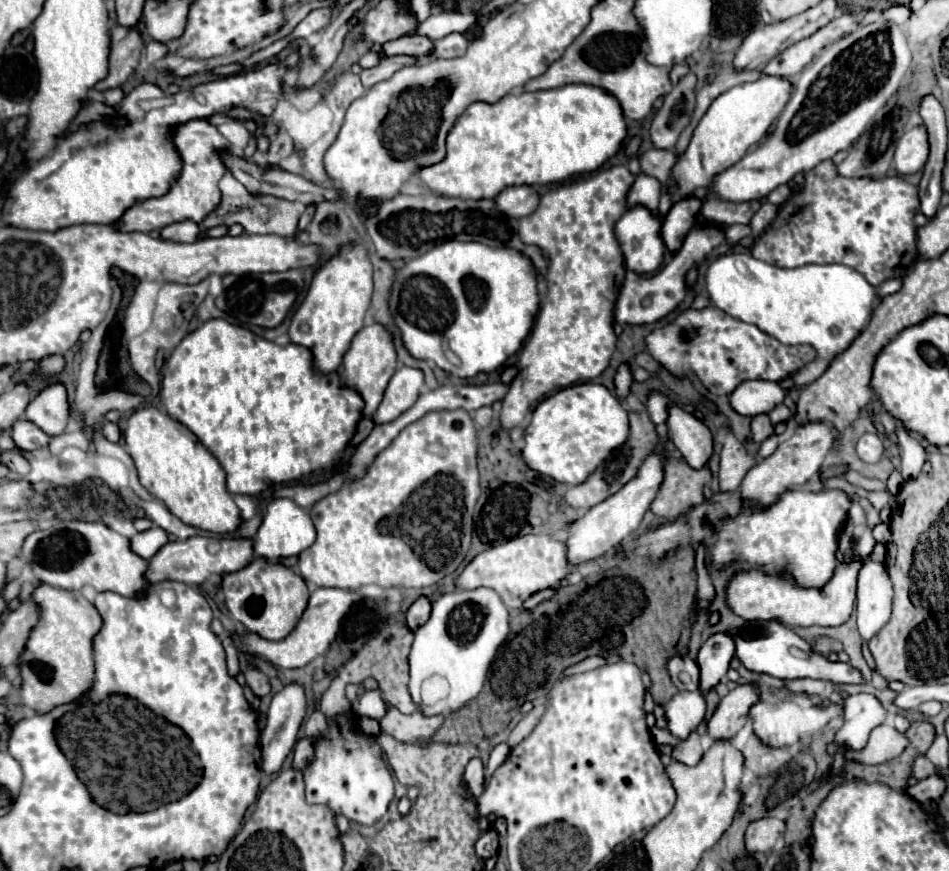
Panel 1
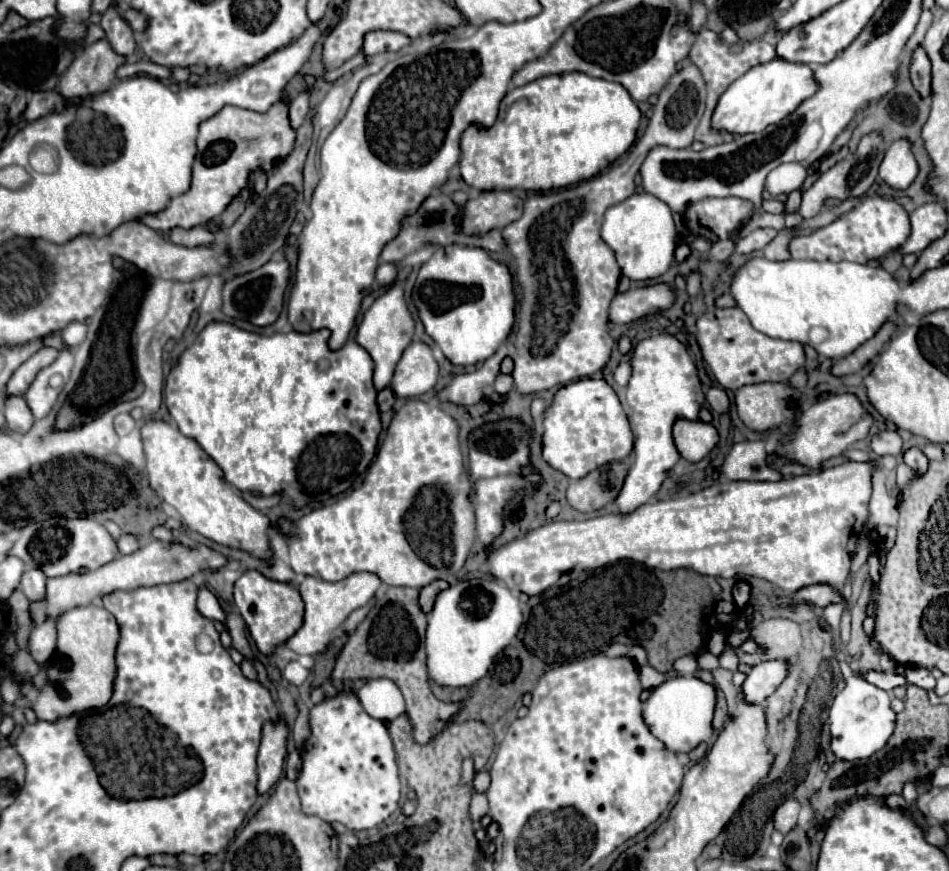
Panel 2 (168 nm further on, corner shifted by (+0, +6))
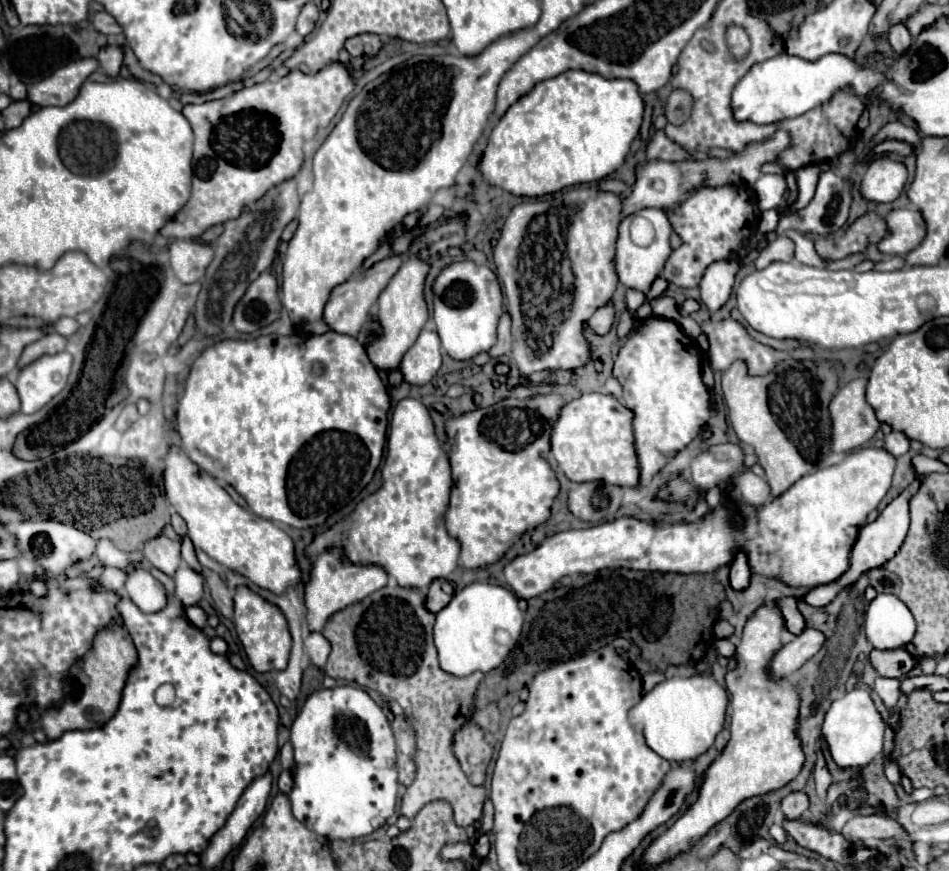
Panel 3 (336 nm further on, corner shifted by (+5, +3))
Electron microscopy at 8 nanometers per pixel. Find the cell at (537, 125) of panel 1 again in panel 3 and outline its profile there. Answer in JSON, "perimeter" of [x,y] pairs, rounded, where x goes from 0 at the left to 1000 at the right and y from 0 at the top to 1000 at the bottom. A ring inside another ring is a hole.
{"perimeter":[[[601,79],[565,95],[556,109],[548,111],[548,116],[533,127],[533,132],[518,148],[504,194],[516,212],[554,226],[569,226],[601,212],[632,208],[655,192],[664,166],[674,150],[677,137],[679,116],[666,91],[639,91],[630,84]]]}

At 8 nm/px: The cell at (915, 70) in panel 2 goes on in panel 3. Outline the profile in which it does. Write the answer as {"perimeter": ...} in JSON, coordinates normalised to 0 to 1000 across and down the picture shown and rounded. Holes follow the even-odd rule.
{"perimeter":[[[944,26],[936,36],[936,47],[938,47],[938,52],[940,52],[940,56],[944,61],[950,61],[950,59],[955,59],[959,54],[961,42],[959,42],[959,38],[957,38],[957,33],[955,33],[953,26]]]}

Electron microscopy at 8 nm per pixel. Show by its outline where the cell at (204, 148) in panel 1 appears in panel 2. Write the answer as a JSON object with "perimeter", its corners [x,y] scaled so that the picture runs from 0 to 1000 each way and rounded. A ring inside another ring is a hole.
{"perimeter":[[[296,115],[290,117],[279,131],[248,122],[235,122],[227,133],[214,138],[210,142],[208,179],[199,220],[180,227],[176,239],[165,246],[155,246],[146,255],[161,264],[176,266],[184,259],[203,262],[231,248],[246,230],[246,225],[254,216],[258,216],[260,204],[267,195],[271,195],[273,191],[283,195],[290,181],[302,181],[302,177],[309,172],[311,149],[305,145],[302,126],[305,122]]]}

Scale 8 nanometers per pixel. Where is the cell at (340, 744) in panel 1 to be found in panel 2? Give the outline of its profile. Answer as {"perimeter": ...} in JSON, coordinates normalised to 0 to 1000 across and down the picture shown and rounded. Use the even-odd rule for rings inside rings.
{"perimeter":[[[359,794],[328,811],[328,845],[317,859],[319,882],[313,893],[317,928],[321,935],[334,935],[342,944],[359,944],[368,953],[389,953],[408,941],[420,928],[420,889],[414,854],[406,829],[391,824],[372,794]]]}

